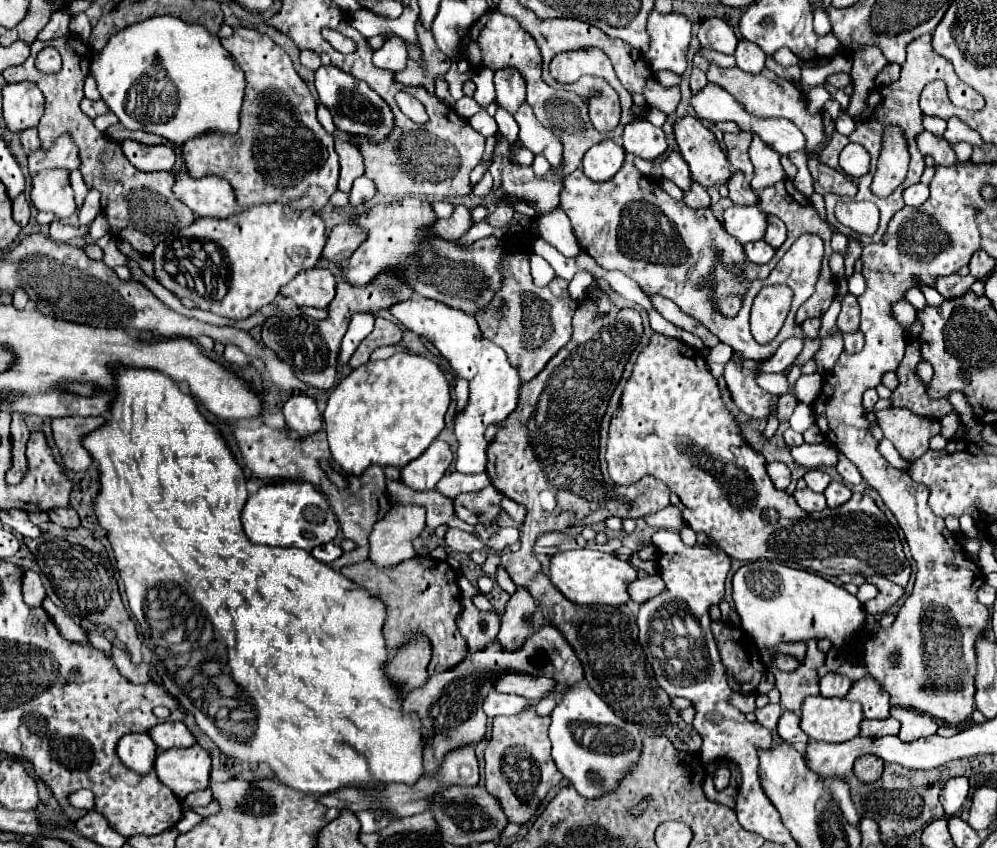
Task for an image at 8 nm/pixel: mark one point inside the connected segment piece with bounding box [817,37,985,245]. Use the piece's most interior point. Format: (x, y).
(897, 104)

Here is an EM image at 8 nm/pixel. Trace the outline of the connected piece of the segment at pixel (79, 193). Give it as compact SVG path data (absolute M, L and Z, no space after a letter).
M71 171L69 181L71 181L73 191L75 191L75 203L77 203L77 207L81 207L81 205L83 205L83 199L85 199L85 195L87 195L87 191L89 191L89 189L85 187L83 177L81 177L81 173L79 173L79 171Z

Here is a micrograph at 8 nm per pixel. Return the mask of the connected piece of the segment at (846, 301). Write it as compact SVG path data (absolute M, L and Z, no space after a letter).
M847 293L843 297L843 307L841 307L841 313L837 317L835 329L841 331L843 335L845 333L855 333L859 329L859 317L861 317L861 309L859 309L857 297L851 295L851 293Z

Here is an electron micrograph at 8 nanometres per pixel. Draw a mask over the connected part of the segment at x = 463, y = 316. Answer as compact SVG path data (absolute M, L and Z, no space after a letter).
M413 297L409 301L401 301L391 307L391 313L413 333L423 335L435 343L439 353L451 363L451 367L469 381L469 401L461 413L453 419L453 429L457 437L457 471L461 473L483 473L487 465L487 445L485 445L485 429L491 423L503 421L517 405L519 397L519 373L509 365L505 351L483 339L477 323L471 315L453 309L441 301Z

